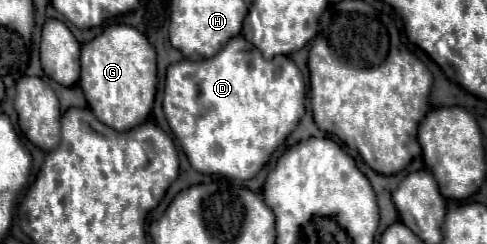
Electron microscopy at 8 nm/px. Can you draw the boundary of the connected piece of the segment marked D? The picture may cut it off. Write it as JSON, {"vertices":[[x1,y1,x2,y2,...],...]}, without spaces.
{"vertices":[[238,35,230,39,230,43,226,43,226,47,218,55,210,59,182,59,168,67,164,87,164,113,192,169,206,175,224,175,230,179,246,181,264,167,270,155,296,129,306,111,304,97,306,87,302,73,290,57,278,55,274,57,274,61,266,61,258,47]]}

